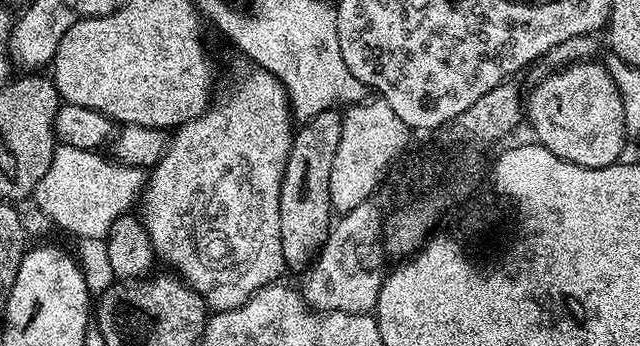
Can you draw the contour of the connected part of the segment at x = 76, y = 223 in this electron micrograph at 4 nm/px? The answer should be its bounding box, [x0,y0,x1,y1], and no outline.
[32,145,146,239]

